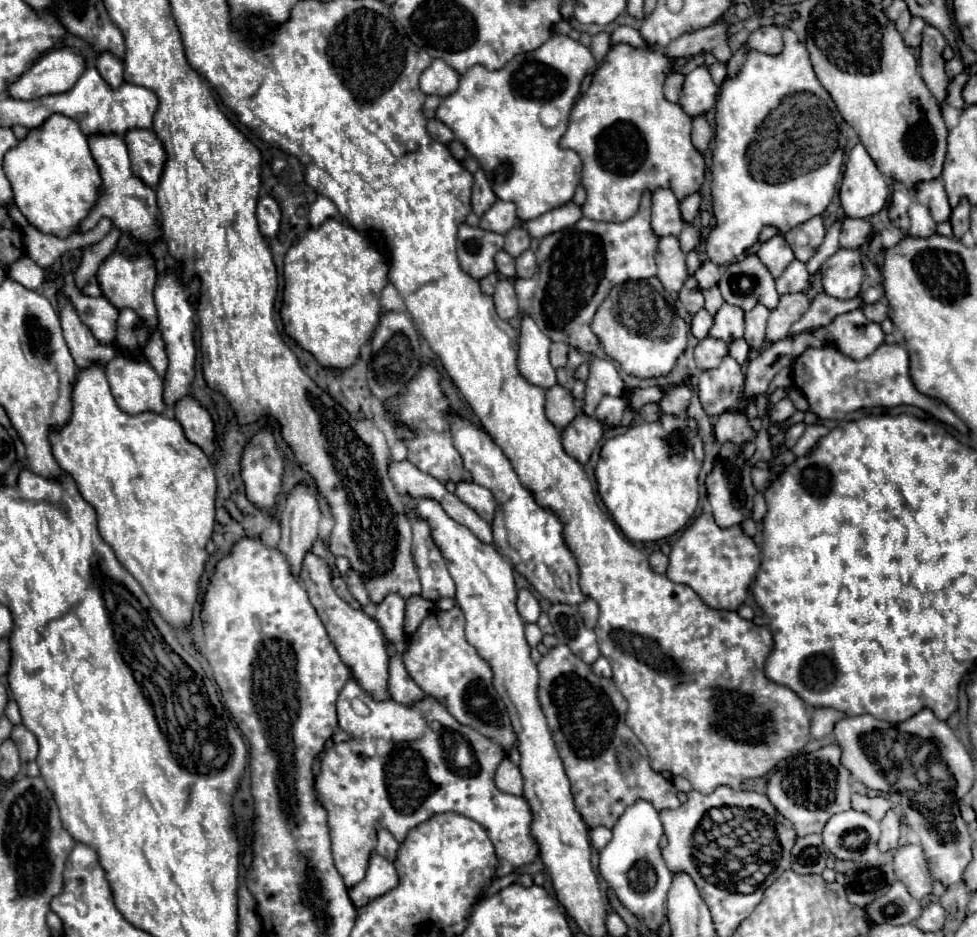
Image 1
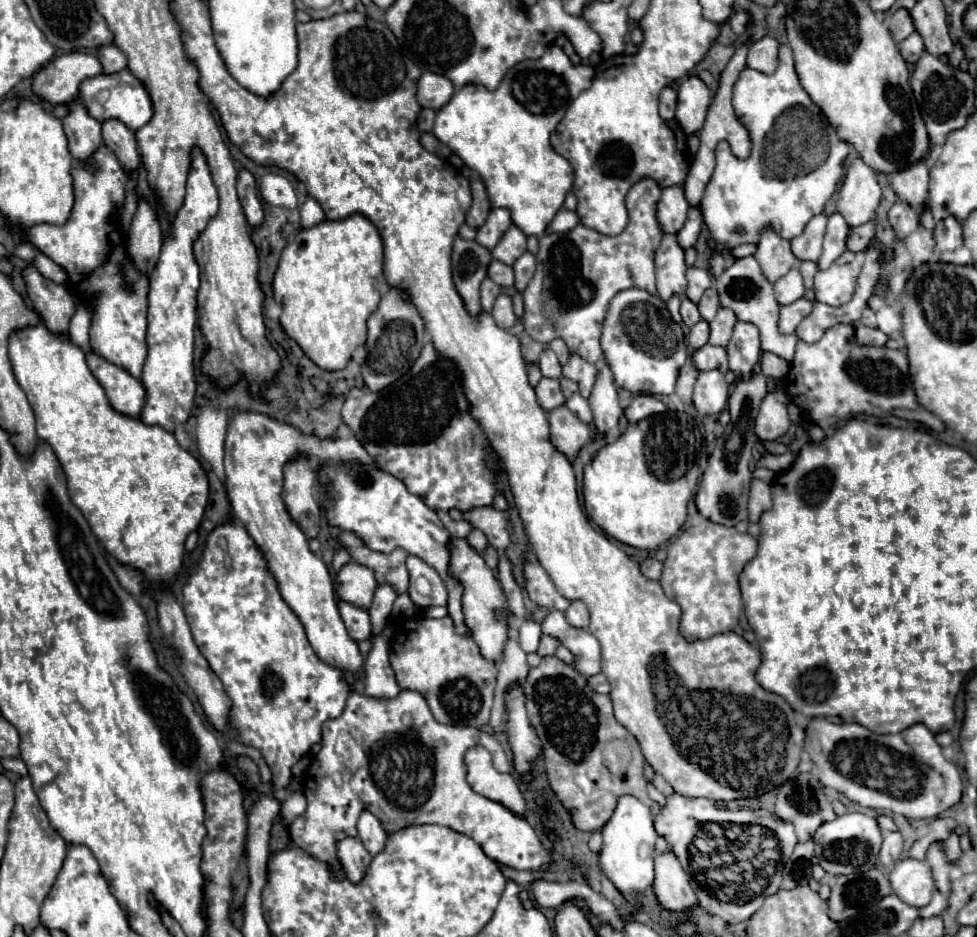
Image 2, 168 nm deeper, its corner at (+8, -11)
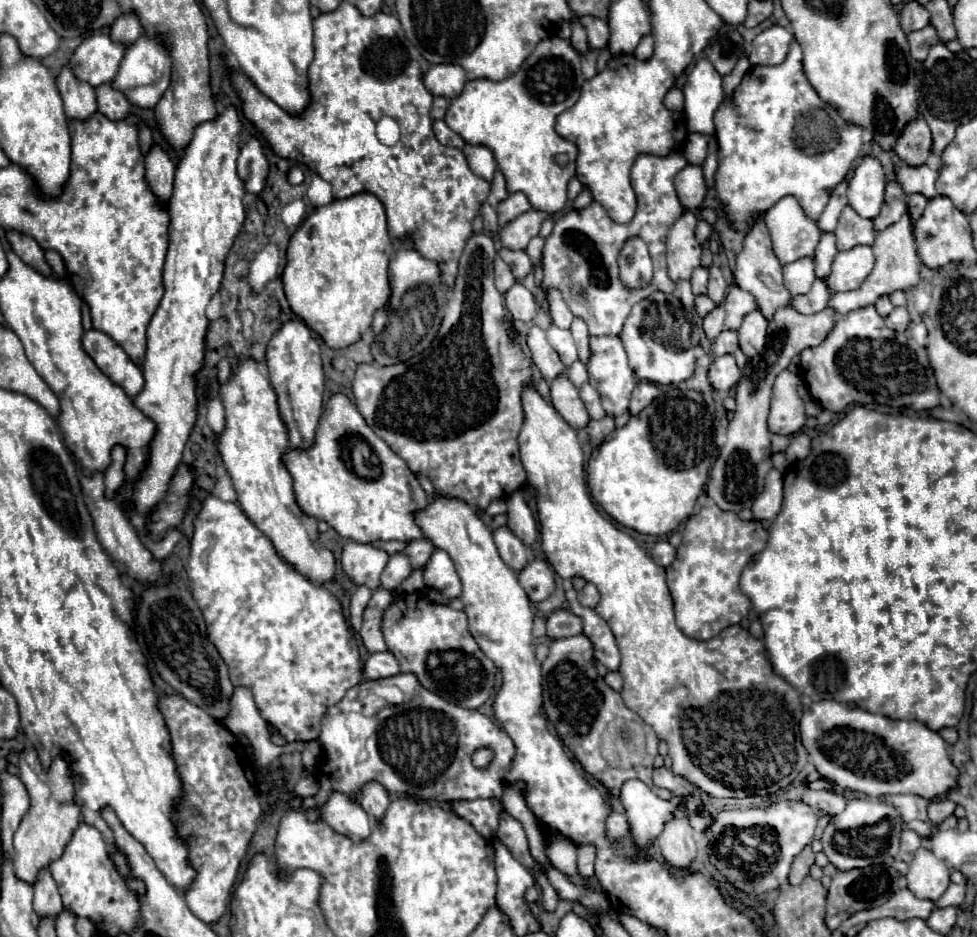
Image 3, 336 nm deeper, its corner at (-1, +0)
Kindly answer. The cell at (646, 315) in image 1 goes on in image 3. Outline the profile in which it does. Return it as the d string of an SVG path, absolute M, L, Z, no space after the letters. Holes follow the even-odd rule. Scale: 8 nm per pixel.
M654 292L648 300L638 302L626 320L620 338L624 342L630 368L642 380L654 384L678 384L694 374L696 352L690 342L690 322L684 316L680 300L672 294Z

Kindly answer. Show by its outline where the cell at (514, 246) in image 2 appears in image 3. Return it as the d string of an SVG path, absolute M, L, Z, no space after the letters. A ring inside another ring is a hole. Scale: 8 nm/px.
M530 210L524 216L518 216L516 220L508 222L500 230L500 240L504 248L510 250L524 250L528 246L528 240L538 236L542 220L546 220L550 214L542 210Z

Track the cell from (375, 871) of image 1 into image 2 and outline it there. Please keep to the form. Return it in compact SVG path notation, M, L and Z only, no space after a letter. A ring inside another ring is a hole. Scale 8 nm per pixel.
M347 837L347 839L339 841L337 855L339 855L339 861L341 861L345 873L347 873L347 879L351 883L359 883L371 865L371 855L361 845L361 841L355 837Z

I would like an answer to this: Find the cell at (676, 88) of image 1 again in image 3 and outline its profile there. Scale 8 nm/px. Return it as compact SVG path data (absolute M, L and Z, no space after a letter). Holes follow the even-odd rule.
M672 88L672 90L668 92L668 96L664 98L664 106L666 106L668 110L682 110L682 106L684 106L684 94L682 94L682 90Z

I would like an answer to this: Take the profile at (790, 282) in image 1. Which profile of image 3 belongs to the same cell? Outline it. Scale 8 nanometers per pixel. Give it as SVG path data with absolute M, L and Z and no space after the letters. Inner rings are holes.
M800 258L784 266L784 284L792 296L808 294L814 280L816 280L816 274L814 274L812 258Z

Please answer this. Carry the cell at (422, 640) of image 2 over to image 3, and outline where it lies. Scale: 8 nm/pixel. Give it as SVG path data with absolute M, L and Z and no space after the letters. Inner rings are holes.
M416 592L404 594L384 610L382 634L388 650L400 664L400 672L416 674L420 684L430 688L430 692L436 692L462 708L480 708L490 696L496 666L484 656L468 632L468 618L464 612L428 602Z

